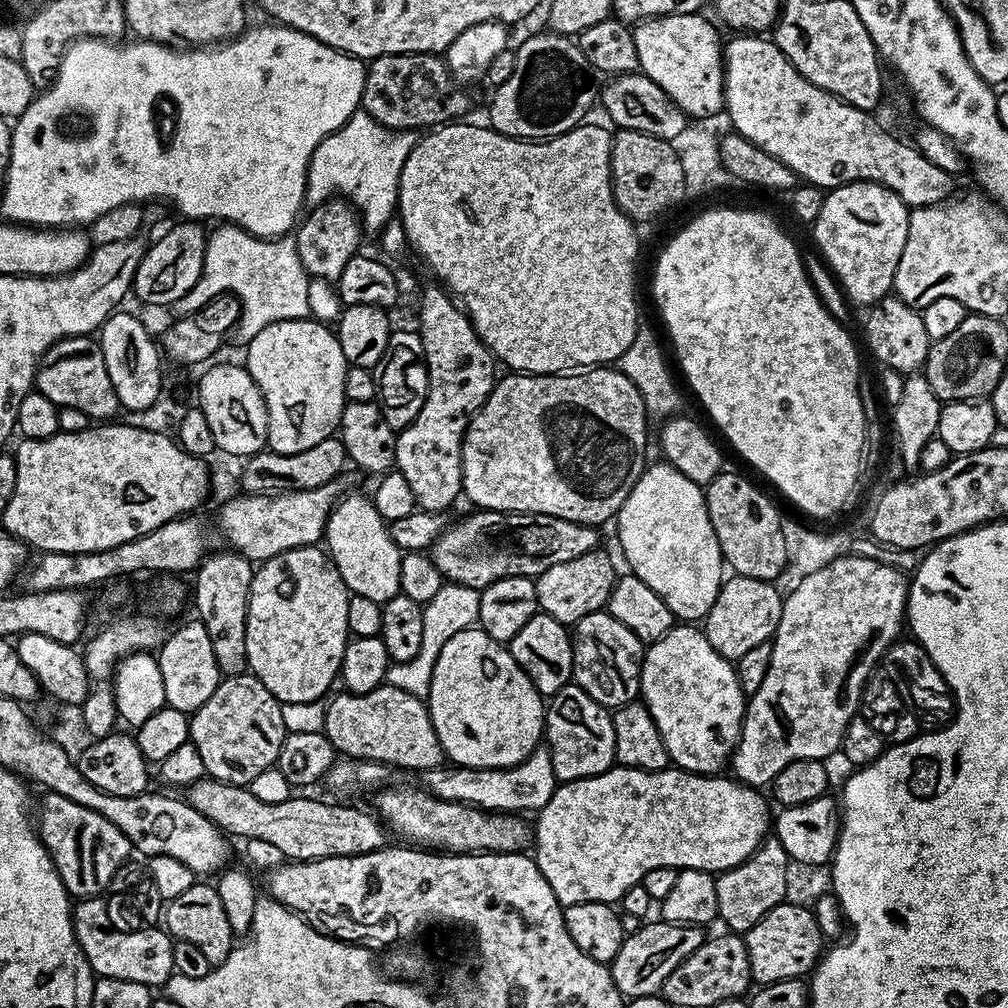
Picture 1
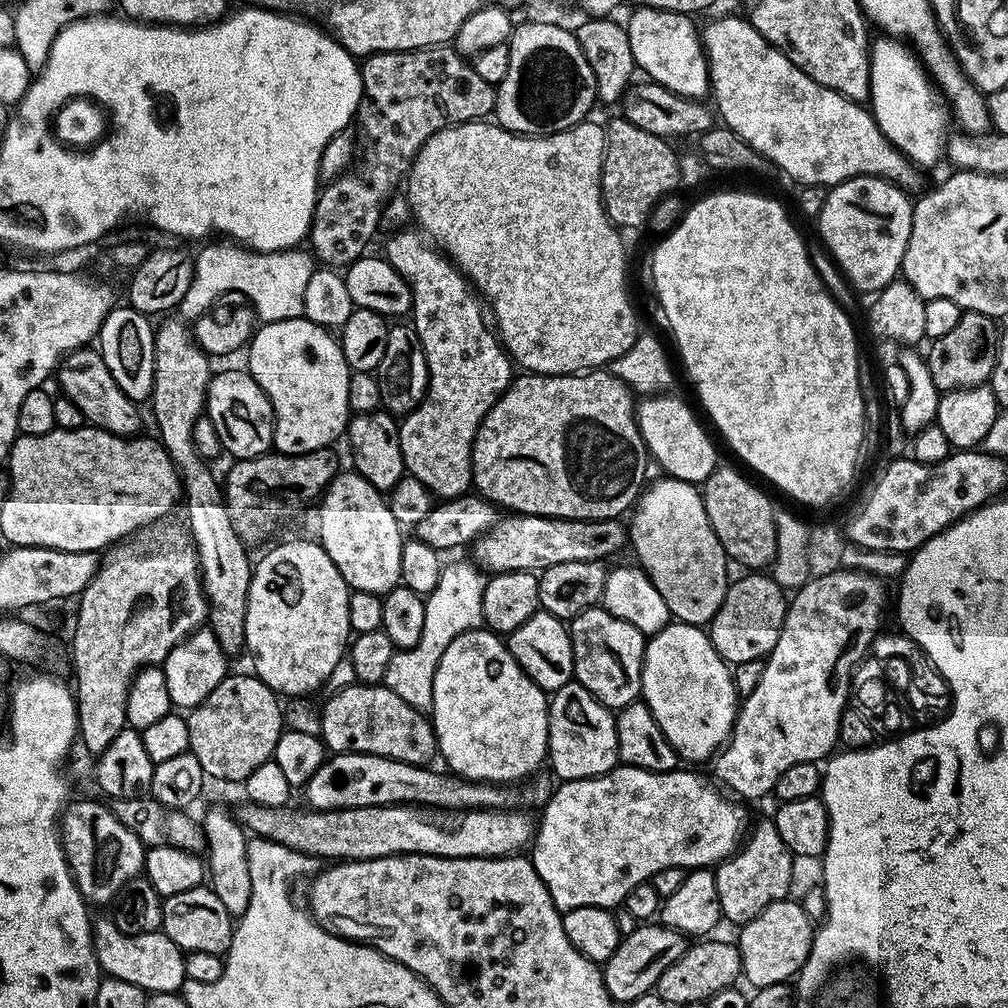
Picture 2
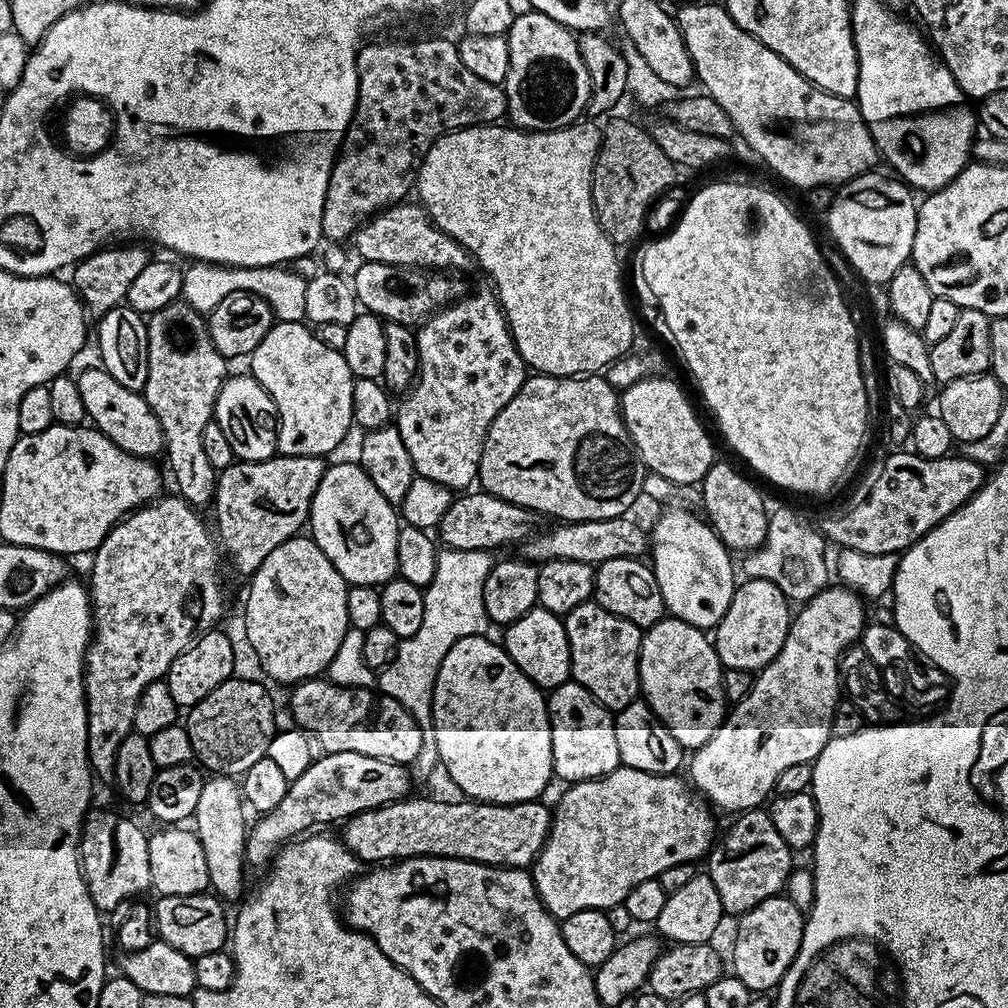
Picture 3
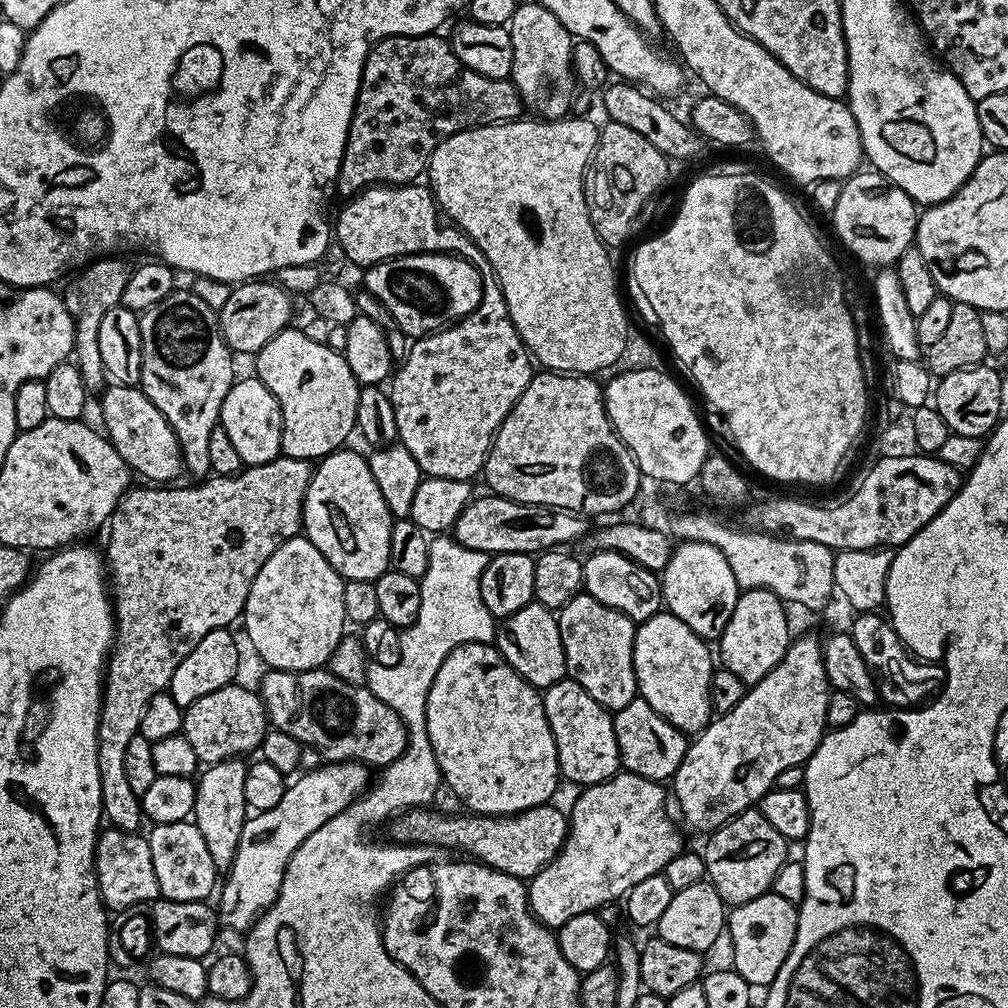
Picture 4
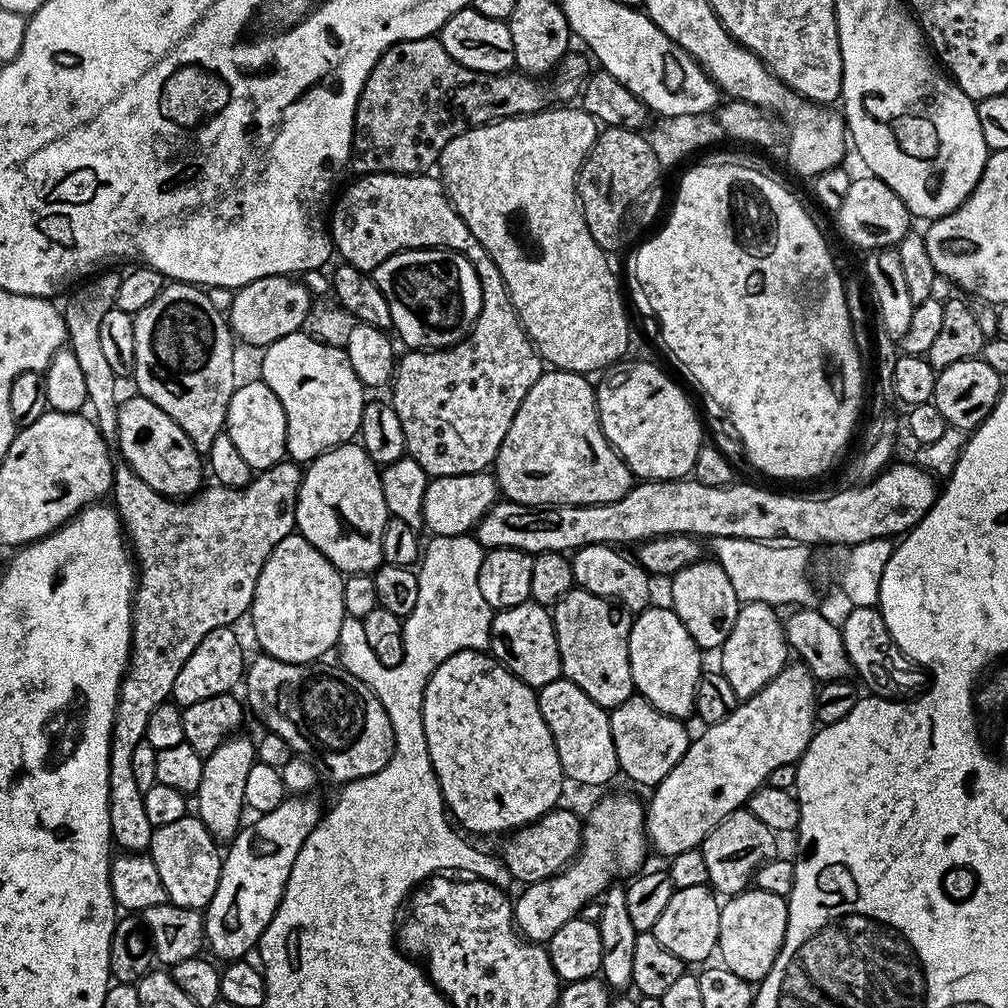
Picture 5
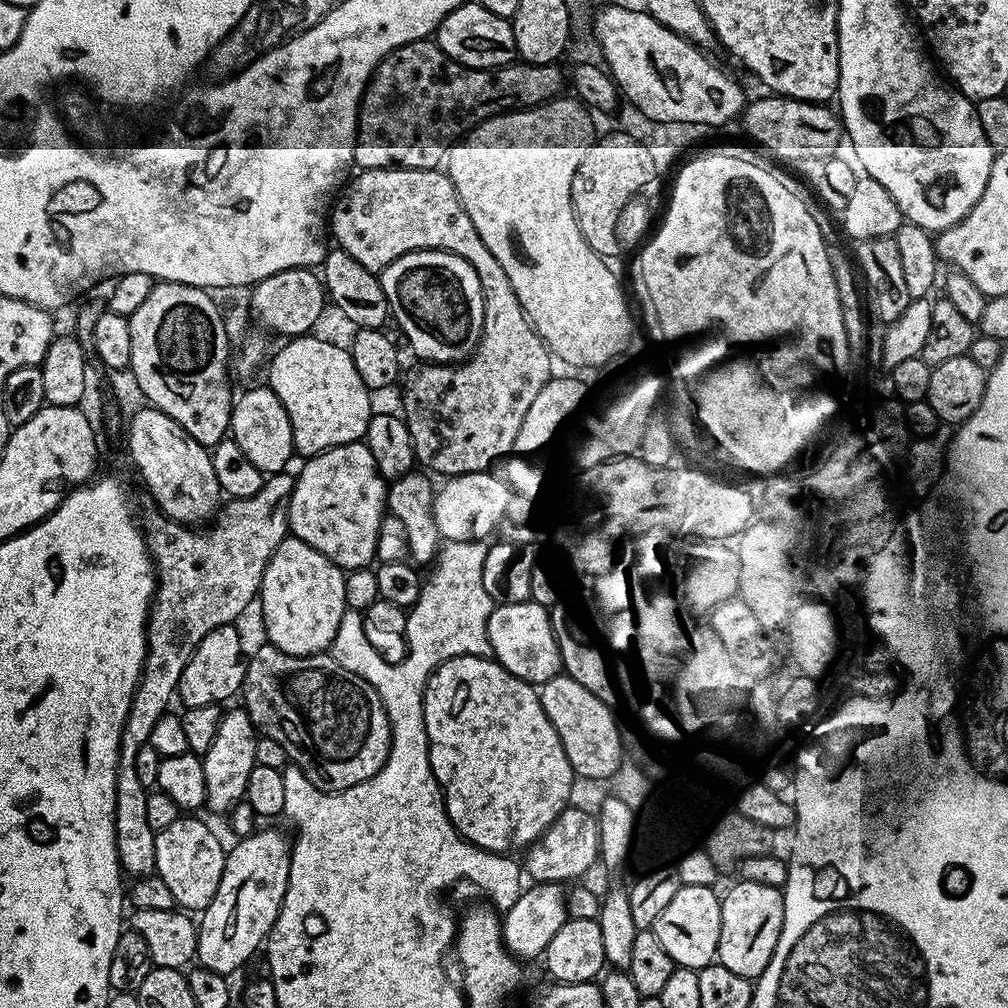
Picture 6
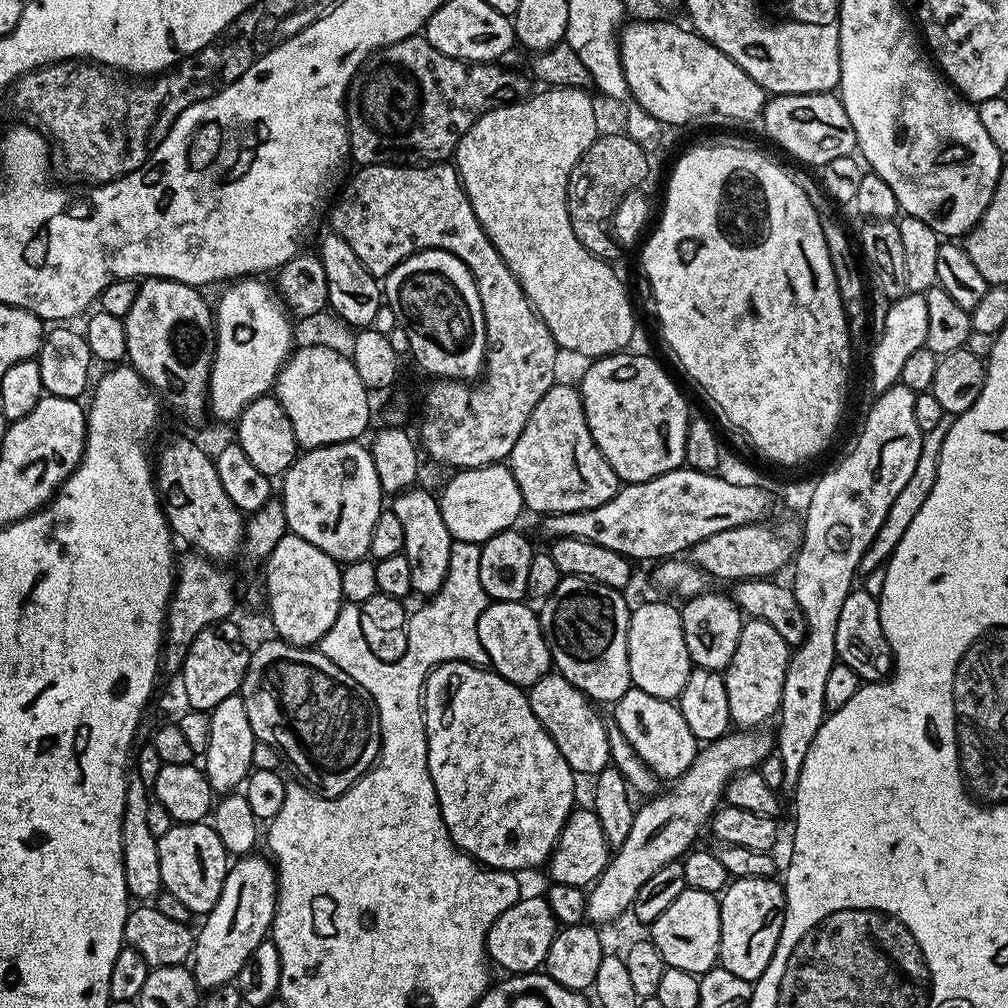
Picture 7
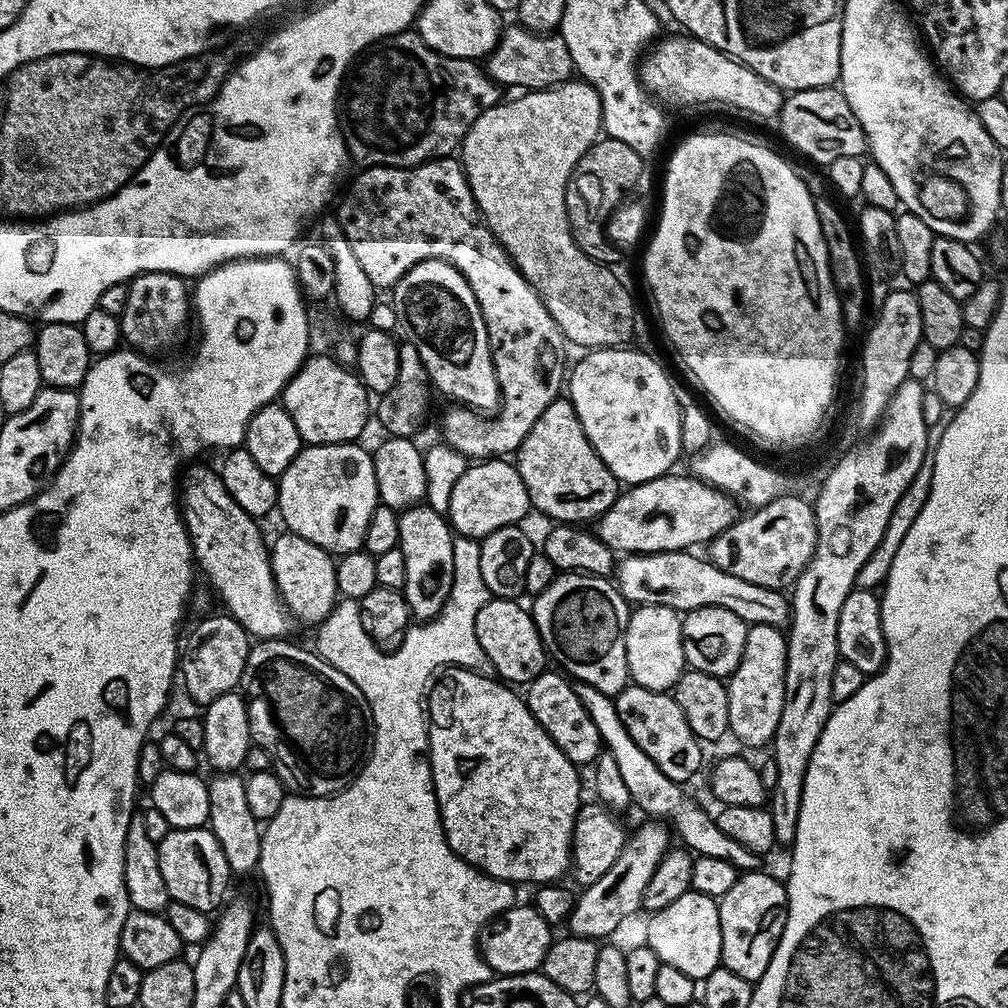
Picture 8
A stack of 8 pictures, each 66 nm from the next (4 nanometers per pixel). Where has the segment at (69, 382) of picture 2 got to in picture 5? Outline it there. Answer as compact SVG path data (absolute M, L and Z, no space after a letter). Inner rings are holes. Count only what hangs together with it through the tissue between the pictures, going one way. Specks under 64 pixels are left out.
M132 394L129 400L121 399L117 410L117 442L123 463L129 464L158 494L173 498L188 498L199 493L206 480L206 464L194 442L186 438L186 430L166 414L158 410L154 402L145 396Z

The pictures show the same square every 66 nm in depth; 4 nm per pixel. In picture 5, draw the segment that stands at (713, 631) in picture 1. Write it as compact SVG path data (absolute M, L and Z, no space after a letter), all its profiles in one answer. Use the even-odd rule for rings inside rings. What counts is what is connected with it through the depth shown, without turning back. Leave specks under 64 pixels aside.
M761 601L741 603L738 618L734 618L734 630L730 630L726 642L718 649L718 671L724 675L726 682L730 682L737 701L743 702L758 694L758 690L765 688L790 663L784 620L778 613L773 605Z

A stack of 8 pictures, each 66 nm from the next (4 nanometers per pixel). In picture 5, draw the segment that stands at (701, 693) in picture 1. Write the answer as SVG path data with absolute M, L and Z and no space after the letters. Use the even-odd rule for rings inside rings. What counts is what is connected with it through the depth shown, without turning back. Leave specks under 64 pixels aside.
M649 606L632 621L628 635L630 674L635 691L645 696L658 710L667 716L688 718L696 706L696 687L702 675L700 656L702 650L690 638L686 626L671 607Z

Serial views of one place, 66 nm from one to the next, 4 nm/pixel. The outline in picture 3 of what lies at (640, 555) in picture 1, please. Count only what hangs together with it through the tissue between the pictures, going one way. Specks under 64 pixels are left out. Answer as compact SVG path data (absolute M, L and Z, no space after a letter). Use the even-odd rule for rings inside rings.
M672 506L661 512L664 513L657 518L656 525L650 528L650 567L658 578L658 590L662 590L665 609L675 619L690 626L701 630L715 629L716 624L722 622L722 614L726 614L730 598L734 598L734 590L738 583L737 569L732 569L733 553L716 537L712 525L695 511Z

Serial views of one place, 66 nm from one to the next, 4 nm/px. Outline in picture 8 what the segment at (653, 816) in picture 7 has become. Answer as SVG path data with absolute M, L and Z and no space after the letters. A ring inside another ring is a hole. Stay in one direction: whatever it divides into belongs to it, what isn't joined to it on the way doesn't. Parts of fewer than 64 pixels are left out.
M644 822L636 833L629 835L624 843L622 854L618 854L618 862L598 878L598 882L587 885L577 895L576 905L566 925L567 931L573 936L590 938L597 942L608 938L617 929L619 923L641 911L643 891L654 877L658 862L667 854L670 847L668 835L670 829L663 822Z

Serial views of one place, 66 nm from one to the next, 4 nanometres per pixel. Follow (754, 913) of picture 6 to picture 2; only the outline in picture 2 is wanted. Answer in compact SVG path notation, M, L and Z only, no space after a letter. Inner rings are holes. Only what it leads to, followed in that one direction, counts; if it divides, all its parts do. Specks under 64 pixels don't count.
M779 900L766 906L766 910L758 914L758 918L739 929L738 947L742 976L745 981L748 979L752 983L753 989L791 981L810 954L814 921L807 916L802 904L794 900Z

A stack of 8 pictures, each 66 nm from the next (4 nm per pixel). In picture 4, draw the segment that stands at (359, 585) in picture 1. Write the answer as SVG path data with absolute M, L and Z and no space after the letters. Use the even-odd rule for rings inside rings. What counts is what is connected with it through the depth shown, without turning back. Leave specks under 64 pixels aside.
M348 451L331 452L315 465L312 481L304 499L302 532L323 554L326 562L334 566L334 570L341 578L374 582L390 568L390 530L394 517L382 498L382 490L378 490L378 482L374 482L374 474L370 474L367 459L363 455L360 457L356 452Z

